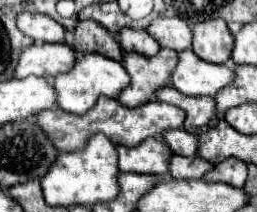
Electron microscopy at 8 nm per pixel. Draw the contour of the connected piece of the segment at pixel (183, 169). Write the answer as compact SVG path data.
M175 155L171 159L171 177L175 179L201 179L213 165L201 157L181 157Z

